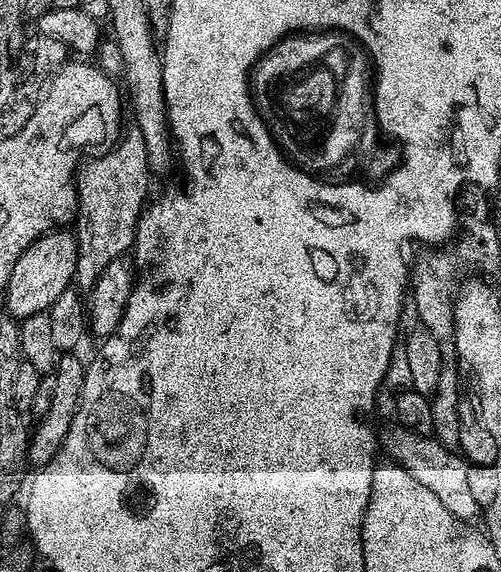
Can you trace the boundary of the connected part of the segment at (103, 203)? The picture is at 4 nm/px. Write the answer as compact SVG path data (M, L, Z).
M130 130L111 150L81 161L76 171L74 233L78 260L74 282L84 292L91 292L96 287L110 260L125 257L135 247L136 229L149 201L146 141L140 130Z

